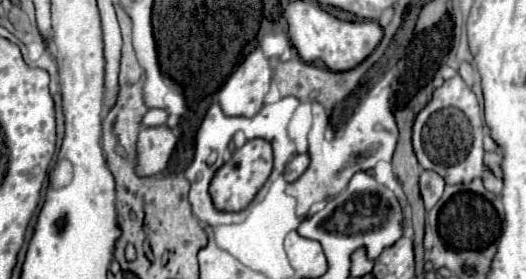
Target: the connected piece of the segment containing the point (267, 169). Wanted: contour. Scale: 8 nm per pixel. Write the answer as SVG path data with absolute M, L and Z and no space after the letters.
M263 139L247 141L245 147L237 149L233 153L233 159L229 163L225 163L211 181L211 197L213 197L215 207L221 211L245 209L253 201L253 197L261 189L261 185L267 181L267 177L271 175L271 167L273 167L271 145Z

